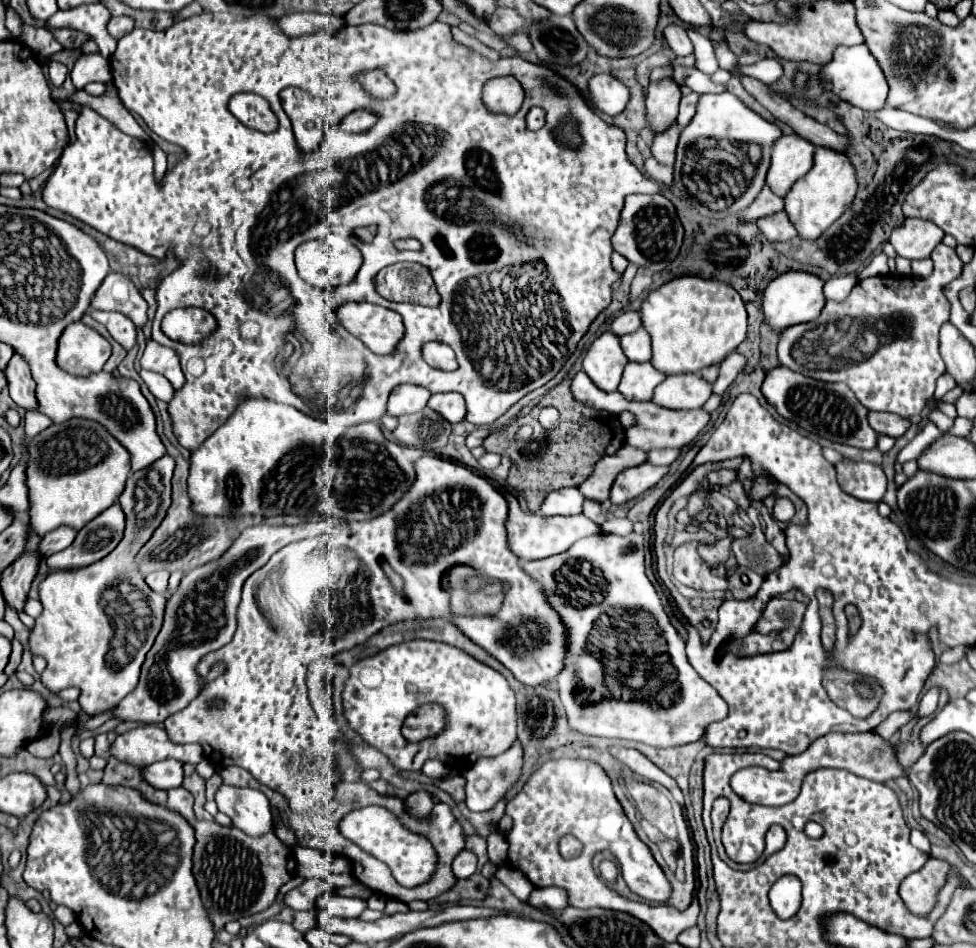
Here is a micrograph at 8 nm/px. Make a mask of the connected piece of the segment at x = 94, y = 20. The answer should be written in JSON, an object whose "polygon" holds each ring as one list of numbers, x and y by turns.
{"polygon":[[93,3,93,5,79,5,67,11,61,9,51,19,47,19,47,25,55,29,69,27,69,29,77,29,77,31,91,35,99,45,99,53,107,59,117,47,117,39,113,39,107,33,109,19,111,19,109,9,101,3]]}

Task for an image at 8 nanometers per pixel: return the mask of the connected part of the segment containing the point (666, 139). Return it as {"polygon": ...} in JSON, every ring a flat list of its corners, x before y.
{"polygon":[[677,123,671,125,671,129,665,129,663,133,655,133,651,153,659,163,665,163,665,165,675,163,675,149,677,149,679,135,681,135,681,127]]}

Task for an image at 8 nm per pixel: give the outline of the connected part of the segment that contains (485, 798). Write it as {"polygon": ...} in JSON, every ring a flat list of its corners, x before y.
{"polygon":[[519,741,515,745,497,755,483,757,467,769,467,807,471,811,487,811,491,809,517,781,523,765,523,749]]}

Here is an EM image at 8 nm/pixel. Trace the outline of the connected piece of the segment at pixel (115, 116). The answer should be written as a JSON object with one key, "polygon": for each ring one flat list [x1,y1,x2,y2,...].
{"polygon":[[109,81,107,83,111,87,111,93,107,91,105,97,91,97,87,95,85,91,77,91,71,101,79,103,79,105,87,105,87,107,93,107,99,115,103,115,105,119,109,119,111,123,115,123,123,133,131,135,131,137,137,137,141,141,147,139,147,133,137,125,137,121,133,119,133,115,121,107,121,99,119,99,119,93,115,89,115,85]]}

